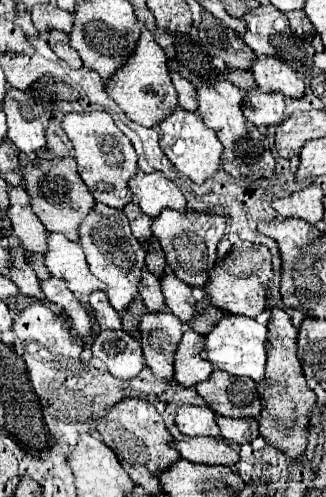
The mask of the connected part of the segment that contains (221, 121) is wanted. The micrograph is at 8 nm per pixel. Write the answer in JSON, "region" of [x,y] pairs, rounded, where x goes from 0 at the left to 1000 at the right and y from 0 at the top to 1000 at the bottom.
{"region":[[[656,165],[620,169],[607,181],[607,229],[620,233],[626,249],[650,258],[669,282],[687,290],[681,306],[681,334],[699,350],[742,362],[804,362],[840,350],[840,314],[828,306],[828,290],[816,270],[804,270],[773,245],[748,233],[748,193],[742,181],[706,165]]]}

